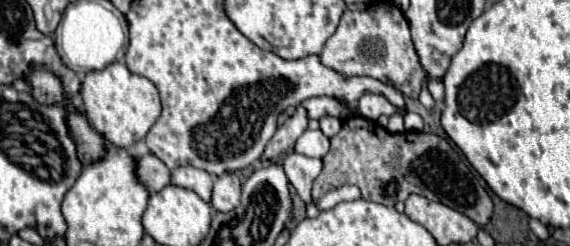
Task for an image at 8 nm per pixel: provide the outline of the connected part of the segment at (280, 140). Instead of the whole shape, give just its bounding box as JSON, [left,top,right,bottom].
[260,106,308,162]

